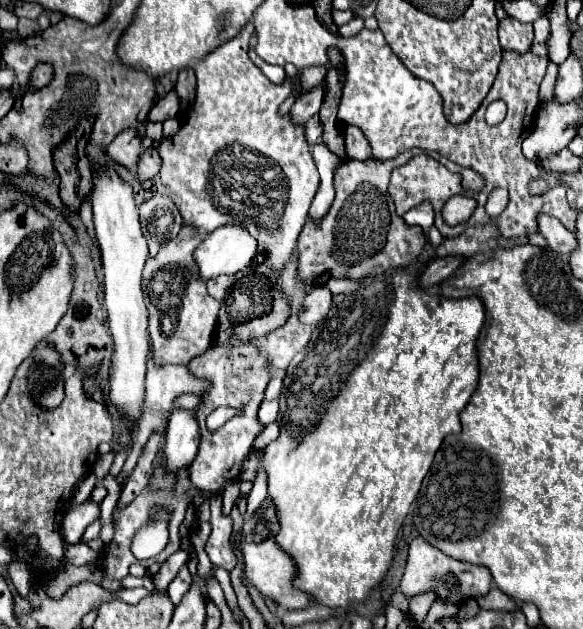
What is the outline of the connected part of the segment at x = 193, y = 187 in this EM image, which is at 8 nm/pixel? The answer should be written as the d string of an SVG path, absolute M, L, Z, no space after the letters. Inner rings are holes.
M250 22L236 38L224 42L194 64L198 80L196 100L182 128L172 138L164 138L158 146L162 158L160 180L178 206L184 224L202 234L210 234L224 224L244 226L258 240L258 254L272 254L272 272L280 276L296 254L296 244L308 220L308 208L318 192L320 176L310 146L304 140L304 128L294 126L288 116L280 118L278 114L278 106L292 92L292 80L288 78L286 84L276 86L252 64L248 58L252 32L254 24Z

